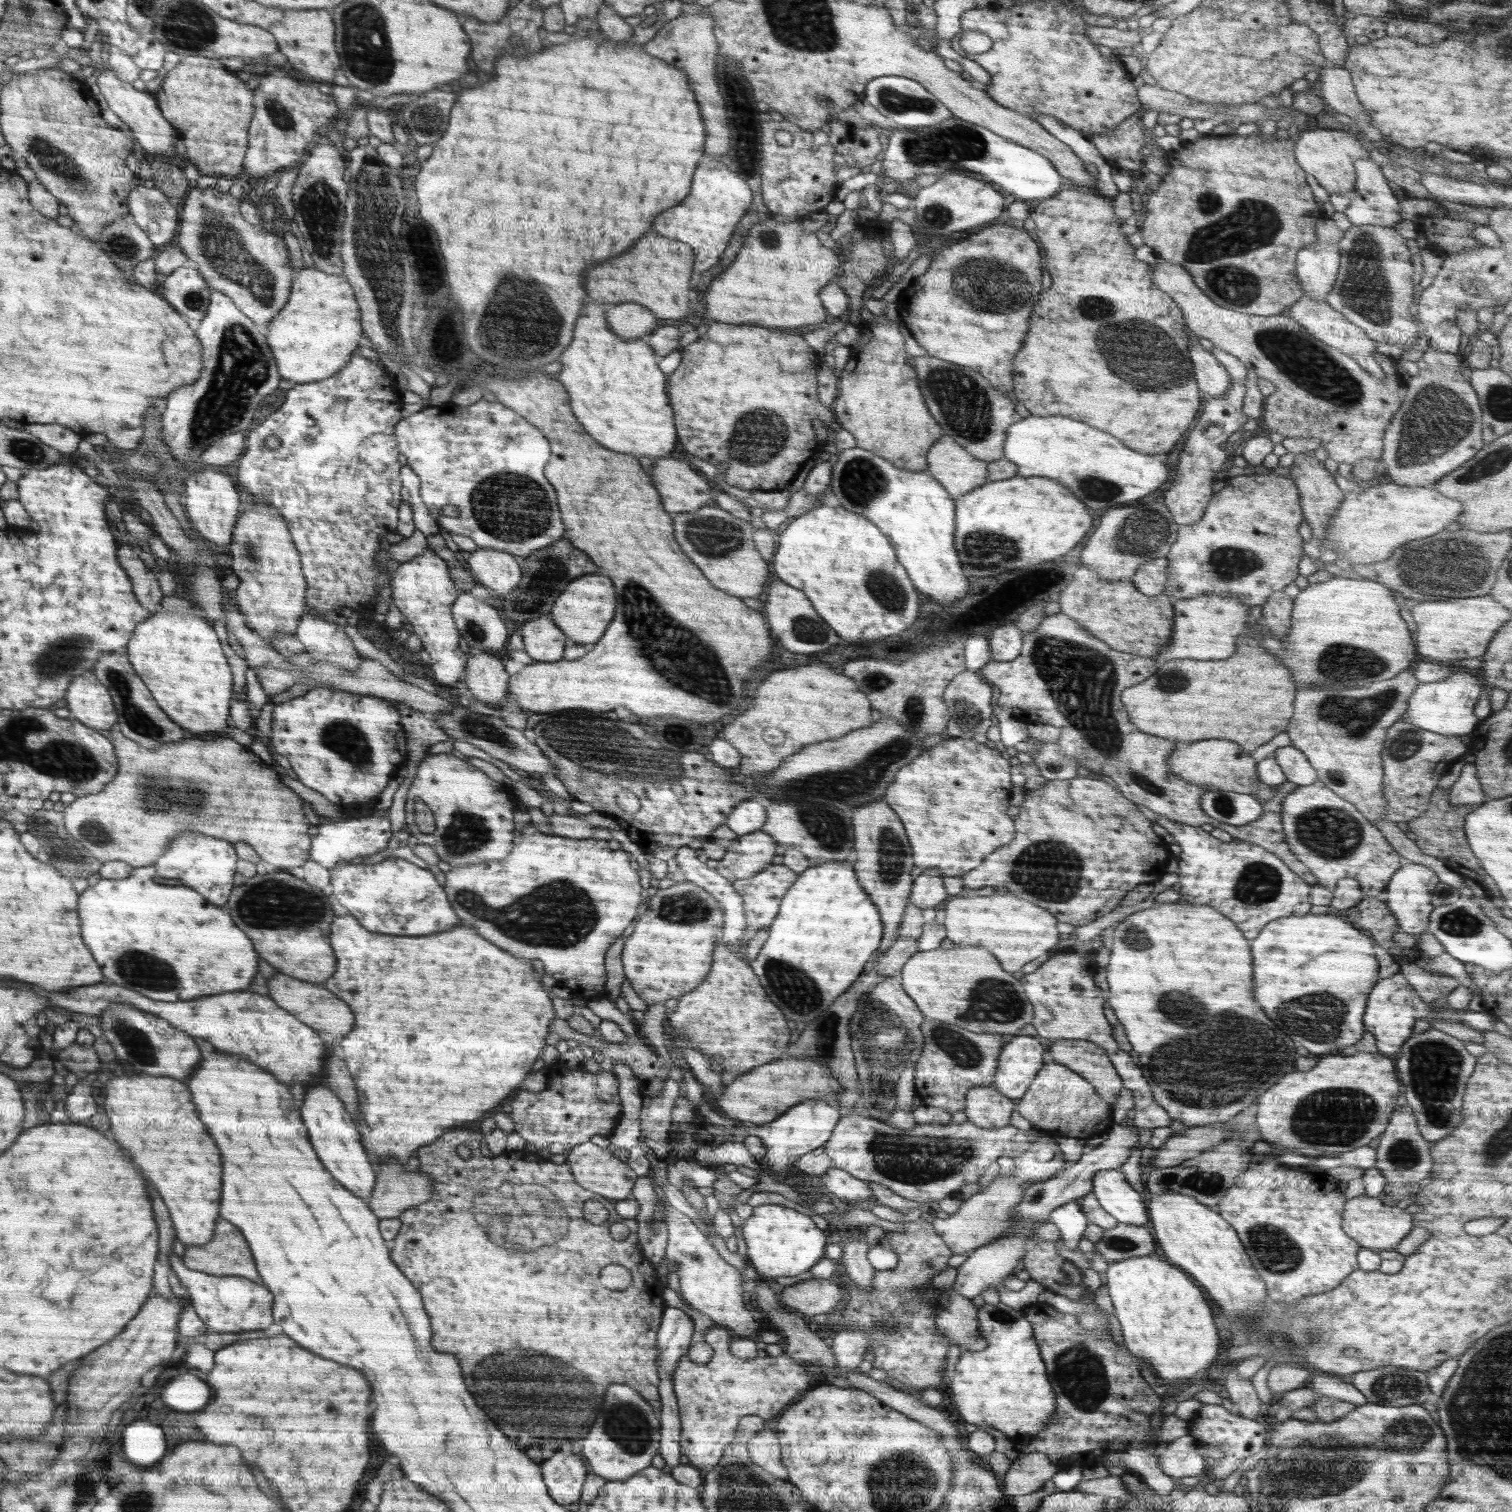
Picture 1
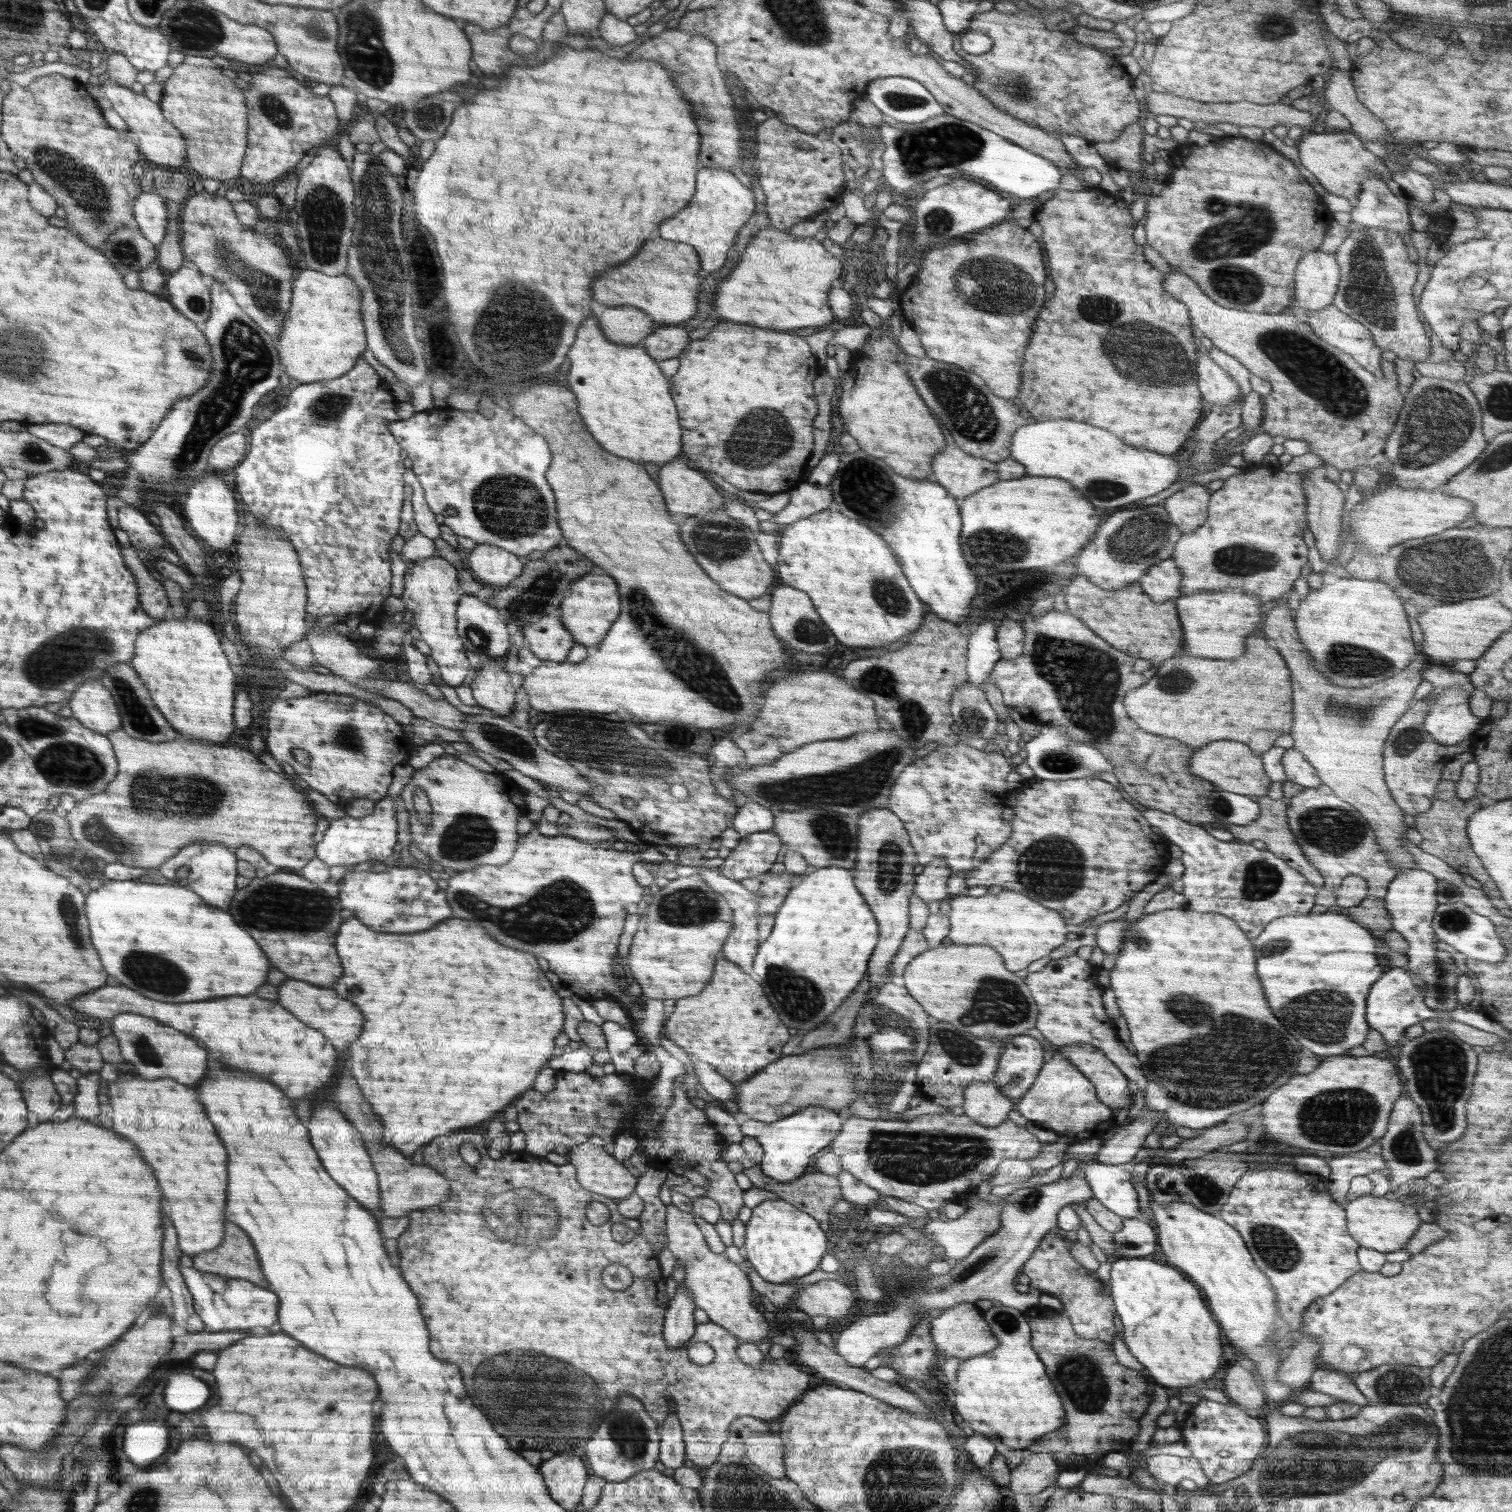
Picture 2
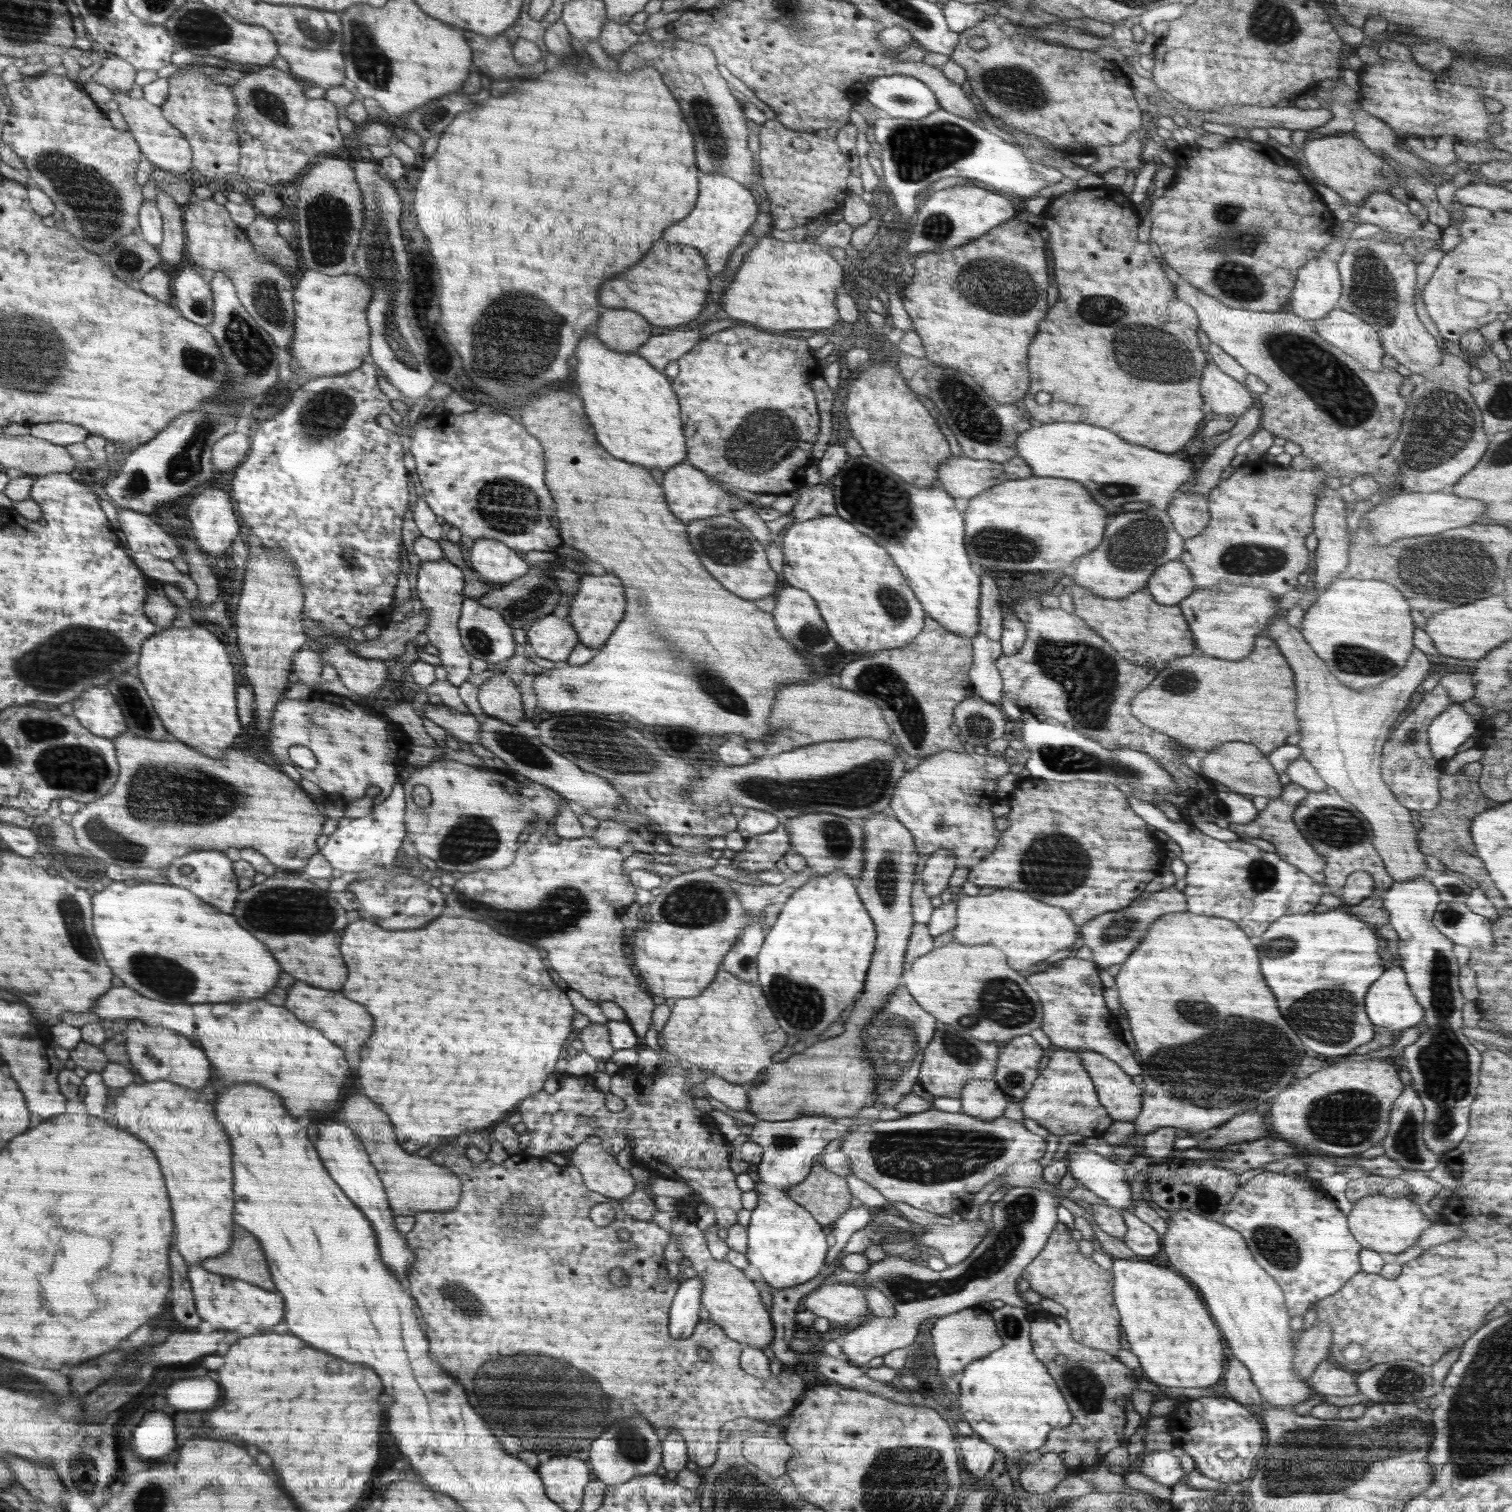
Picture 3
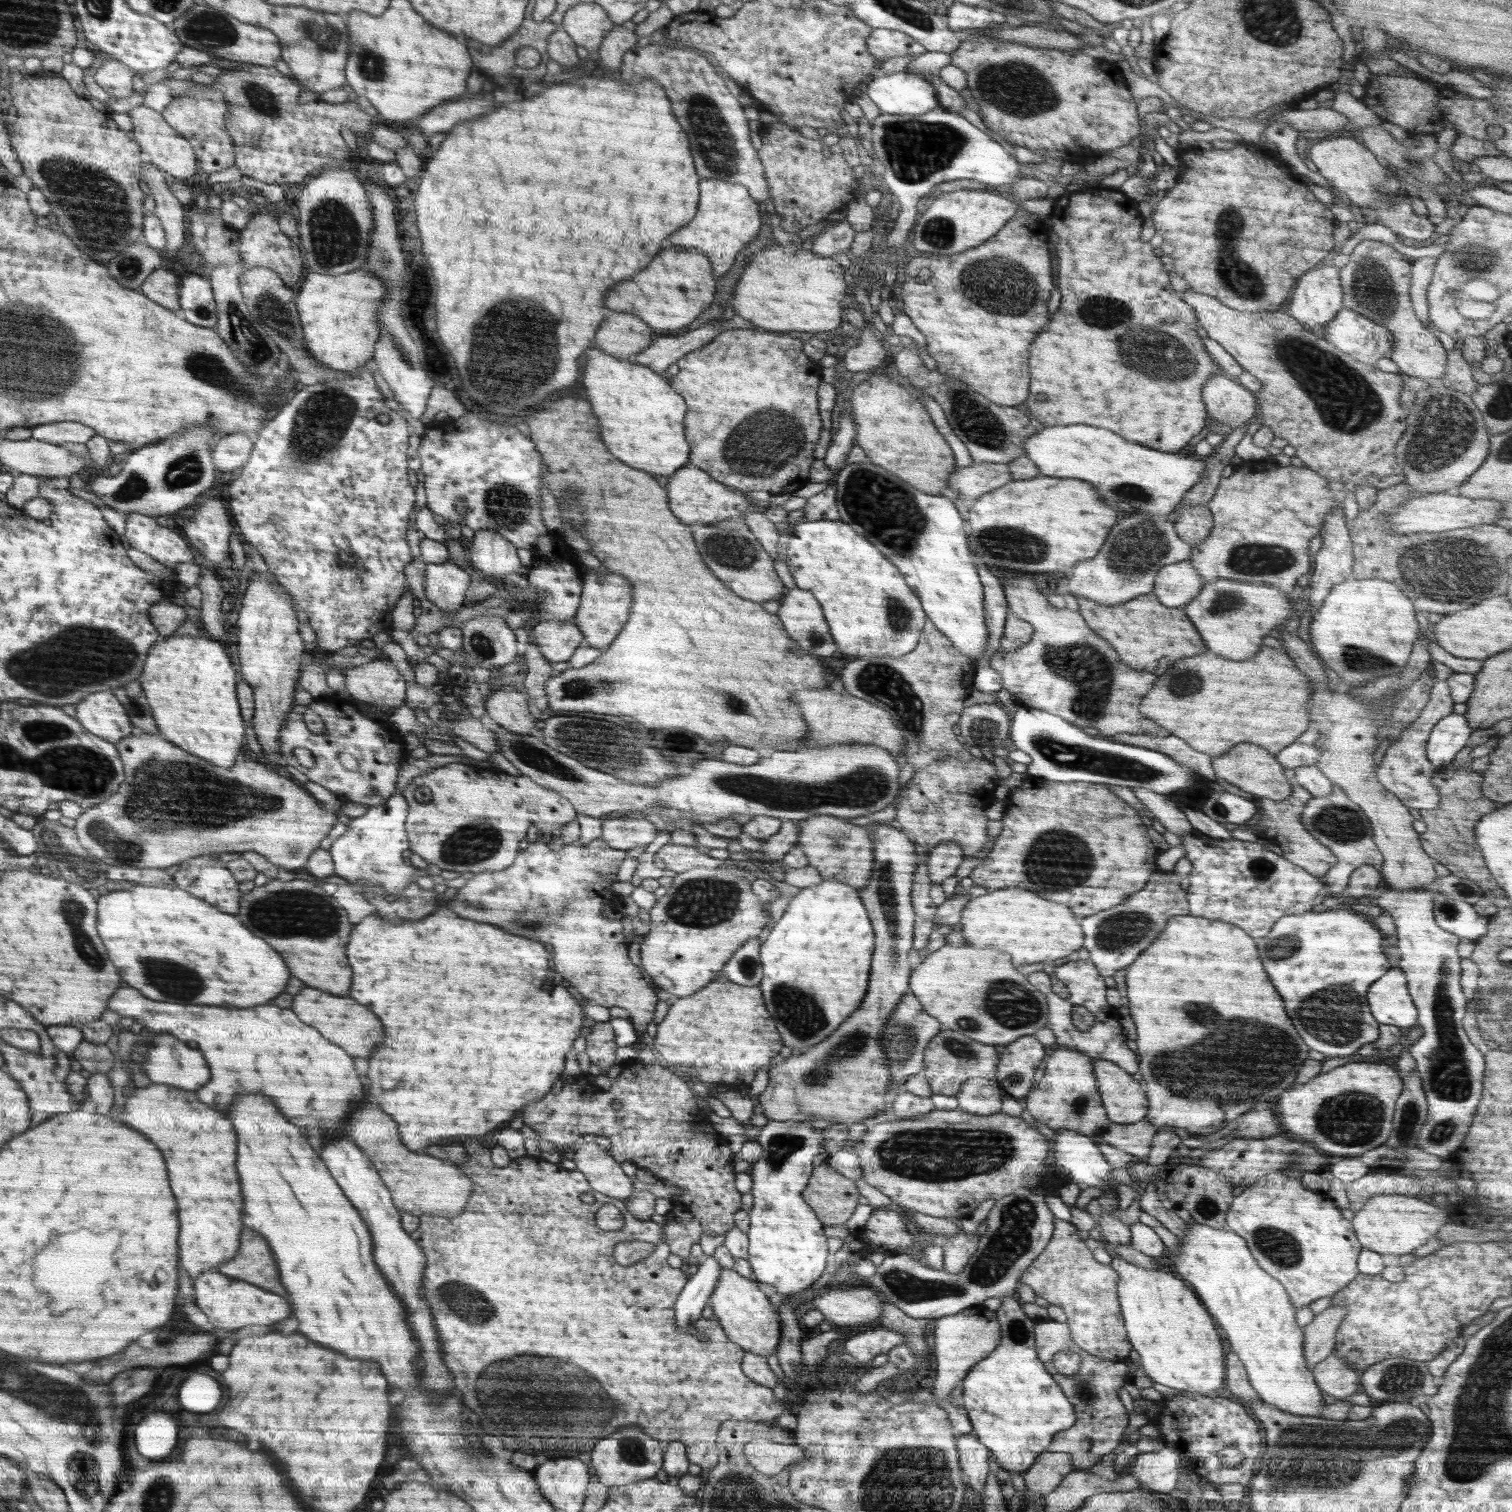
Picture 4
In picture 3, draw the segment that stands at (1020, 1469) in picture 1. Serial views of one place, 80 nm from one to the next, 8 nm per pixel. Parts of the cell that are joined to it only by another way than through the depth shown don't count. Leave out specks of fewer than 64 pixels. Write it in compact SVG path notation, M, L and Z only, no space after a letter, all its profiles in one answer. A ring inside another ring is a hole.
M1053 1452L1042 1453L1038 1462L1022 1466L1019 1485L1028 1492L1038 1494L1046 1494L1054 1490L1057 1484L1069 1473L1063 1463L1063 1458Z

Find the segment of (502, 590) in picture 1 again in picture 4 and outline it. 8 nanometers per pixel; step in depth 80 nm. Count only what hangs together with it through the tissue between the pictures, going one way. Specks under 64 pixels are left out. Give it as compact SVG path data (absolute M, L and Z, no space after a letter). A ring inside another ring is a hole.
M476 531L471 542L471 561L482 573L511 580L519 575L526 577L530 572L531 566L521 564L518 559L517 546L496 531Z

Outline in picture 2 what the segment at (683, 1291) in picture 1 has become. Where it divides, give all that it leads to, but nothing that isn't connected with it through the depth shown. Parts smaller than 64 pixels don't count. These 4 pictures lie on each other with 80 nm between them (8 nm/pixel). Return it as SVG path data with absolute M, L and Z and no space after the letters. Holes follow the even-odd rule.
M674 1205L666 1206L665 1236L667 1248L685 1269L684 1288L690 1290L696 1308L706 1312L710 1321L739 1338L740 1342L759 1343L766 1341L769 1325L762 1313L752 1307L752 1288L748 1275L738 1265L708 1247L703 1232L688 1211L681 1211Z

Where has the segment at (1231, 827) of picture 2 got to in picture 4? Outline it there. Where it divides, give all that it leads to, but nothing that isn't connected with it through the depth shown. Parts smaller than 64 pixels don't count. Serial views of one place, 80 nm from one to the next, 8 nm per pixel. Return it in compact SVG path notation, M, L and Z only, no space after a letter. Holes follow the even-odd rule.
M1298 784L1292 786L1292 795L1284 801L1269 801L1263 800L1263 812L1264 817L1258 824L1252 826L1242 825L1242 830L1255 834L1258 837L1264 838L1264 840L1280 846L1280 850L1283 850L1286 860L1290 860L1292 864L1302 866L1306 872L1310 872L1312 876L1316 878L1322 878L1332 866L1337 865L1337 858L1335 854L1332 854L1331 850L1328 850L1326 846L1320 846L1320 842L1316 842L1316 838L1312 838L1308 834L1308 830L1304 828L1301 816L1306 807L1306 803L1312 799L1312 794L1308 790L1302 788Z

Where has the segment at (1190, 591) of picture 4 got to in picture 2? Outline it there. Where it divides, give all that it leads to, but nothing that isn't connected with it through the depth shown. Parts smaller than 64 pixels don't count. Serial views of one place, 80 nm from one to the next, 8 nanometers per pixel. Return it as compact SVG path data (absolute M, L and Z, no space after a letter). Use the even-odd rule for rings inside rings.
M1170 558L1150 567L1138 584L1154 602L1166 602L1181 596L1183 580L1176 563Z

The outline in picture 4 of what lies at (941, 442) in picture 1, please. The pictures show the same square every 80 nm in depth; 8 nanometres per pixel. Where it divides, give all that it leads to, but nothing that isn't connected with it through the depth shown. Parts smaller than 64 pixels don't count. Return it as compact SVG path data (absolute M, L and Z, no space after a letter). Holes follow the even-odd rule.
M974 462L964 468L955 468L949 476L949 488L954 494L976 500L1004 484L1012 482L1009 466L1002 463Z

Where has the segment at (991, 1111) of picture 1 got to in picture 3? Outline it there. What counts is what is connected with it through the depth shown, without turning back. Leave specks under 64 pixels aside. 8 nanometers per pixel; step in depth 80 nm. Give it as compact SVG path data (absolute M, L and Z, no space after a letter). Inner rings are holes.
M992 1078L968 1081L961 1089L959 1099L961 1111L964 1114L969 1114L982 1120L990 1120L1003 1116L1011 1098L998 1088L996 1081Z

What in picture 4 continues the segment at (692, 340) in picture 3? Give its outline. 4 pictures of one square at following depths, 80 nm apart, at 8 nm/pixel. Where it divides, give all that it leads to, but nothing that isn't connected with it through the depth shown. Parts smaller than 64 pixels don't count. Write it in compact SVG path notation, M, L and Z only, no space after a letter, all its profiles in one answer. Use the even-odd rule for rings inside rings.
M706 324L702 328L679 335L655 335L653 344L646 351L636 354L631 361L647 366L658 374L666 373L667 368L680 358L712 342L722 332L720 324Z

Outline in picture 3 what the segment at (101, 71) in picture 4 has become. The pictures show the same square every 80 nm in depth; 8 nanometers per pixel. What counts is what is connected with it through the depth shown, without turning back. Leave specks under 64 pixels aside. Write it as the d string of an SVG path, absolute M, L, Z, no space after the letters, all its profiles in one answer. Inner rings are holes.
M109 55L102 67L93 74L92 80L110 91L129 93L135 83L137 70L123 58Z

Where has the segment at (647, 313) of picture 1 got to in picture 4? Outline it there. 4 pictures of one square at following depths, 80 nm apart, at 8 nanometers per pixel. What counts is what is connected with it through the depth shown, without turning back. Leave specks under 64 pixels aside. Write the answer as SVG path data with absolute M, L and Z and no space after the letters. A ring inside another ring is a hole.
M612 312L608 316L608 322L600 326L600 334L596 334L596 348L606 355L628 361L636 354L646 351L654 339L652 328L638 316Z

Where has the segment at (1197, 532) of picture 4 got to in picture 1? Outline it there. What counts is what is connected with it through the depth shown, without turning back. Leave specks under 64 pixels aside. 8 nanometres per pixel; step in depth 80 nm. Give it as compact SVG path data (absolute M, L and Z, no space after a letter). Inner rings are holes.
M1218 346L1213 348L1212 355L1228 371L1231 386L1224 396L1218 396L1214 404L1202 410L1202 416L1196 422L1192 422L1192 430L1188 430L1188 438L1184 438L1184 450L1180 452L1176 477L1170 489L1162 493L1161 499L1178 525L1191 525L1202 518L1214 494L1211 487L1215 482L1214 477L1227 468L1233 456L1235 444L1241 440L1236 439L1236 435L1249 420L1243 413L1248 368L1244 367L1239 359L1224 352Z

